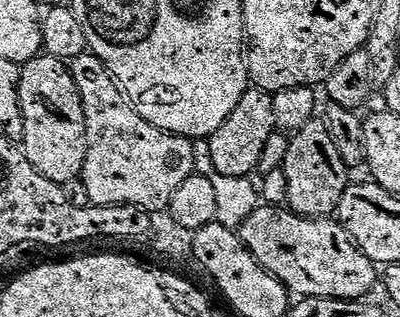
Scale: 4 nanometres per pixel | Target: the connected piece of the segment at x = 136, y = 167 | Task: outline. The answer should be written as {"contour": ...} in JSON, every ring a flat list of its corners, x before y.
{"contour":[[81,54,69,63,69,68,84,104,86,154,81,180,88,189,90,205,132,204,147,212,154,211,154,208,167,209,182,182,195,173,193,141,178,134,164,133,140,117,106,65,94,54]]}

